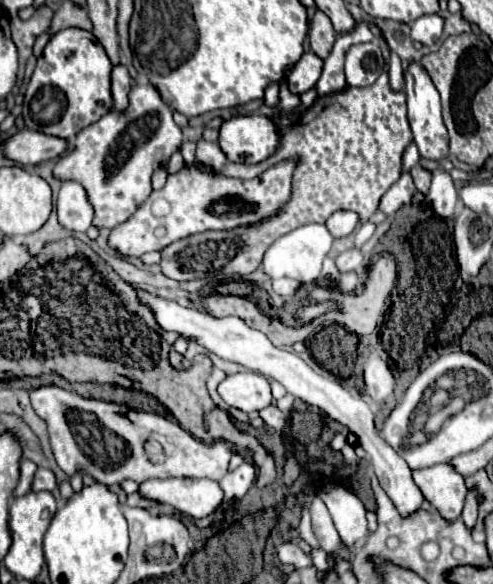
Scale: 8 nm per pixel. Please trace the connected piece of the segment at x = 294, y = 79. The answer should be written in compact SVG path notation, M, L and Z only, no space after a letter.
M304 53L288 75L290 91L294 95L306 93L316 85L316 81L320 79L320 73L322 73L322 59L312 53Z

